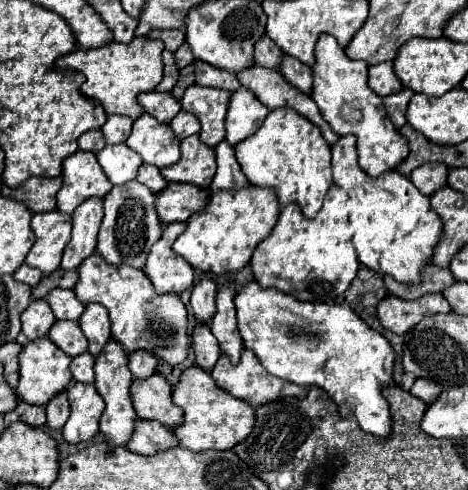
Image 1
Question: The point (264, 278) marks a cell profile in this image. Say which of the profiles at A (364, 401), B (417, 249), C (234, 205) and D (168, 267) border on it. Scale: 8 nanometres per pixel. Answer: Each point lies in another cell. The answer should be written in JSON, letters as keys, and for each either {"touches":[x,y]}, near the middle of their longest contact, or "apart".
{"A":{"touches":[289,294]},"B":{"touches":[350,222]},"C":{"touches":[266,235]},"D":"apart"}

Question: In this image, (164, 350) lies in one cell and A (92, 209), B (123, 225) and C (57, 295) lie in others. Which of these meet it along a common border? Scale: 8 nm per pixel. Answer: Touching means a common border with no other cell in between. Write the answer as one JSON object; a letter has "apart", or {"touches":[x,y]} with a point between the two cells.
{"A":{"touches":[84,259]},"B":{"touches":[116,264]},"C":{"touches":[77,298]}}

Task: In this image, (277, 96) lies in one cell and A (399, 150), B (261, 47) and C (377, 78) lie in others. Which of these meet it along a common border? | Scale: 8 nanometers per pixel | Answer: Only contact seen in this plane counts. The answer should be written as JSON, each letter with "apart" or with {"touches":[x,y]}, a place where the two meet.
{"A":{"touches":[323,116]},"B":{"touches":[265,66]},"C":"apart"}

